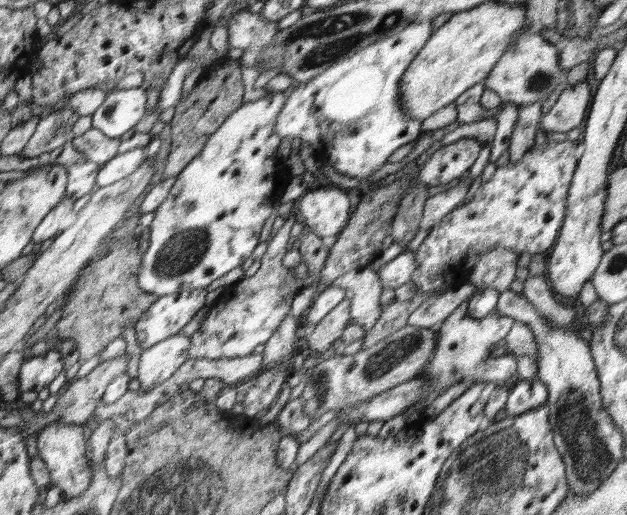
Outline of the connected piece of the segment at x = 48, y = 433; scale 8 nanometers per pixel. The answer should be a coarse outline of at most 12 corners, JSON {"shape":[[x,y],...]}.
{"shape":[[49,420],[37,455],[62,499],[92,476],[85,424]]}

